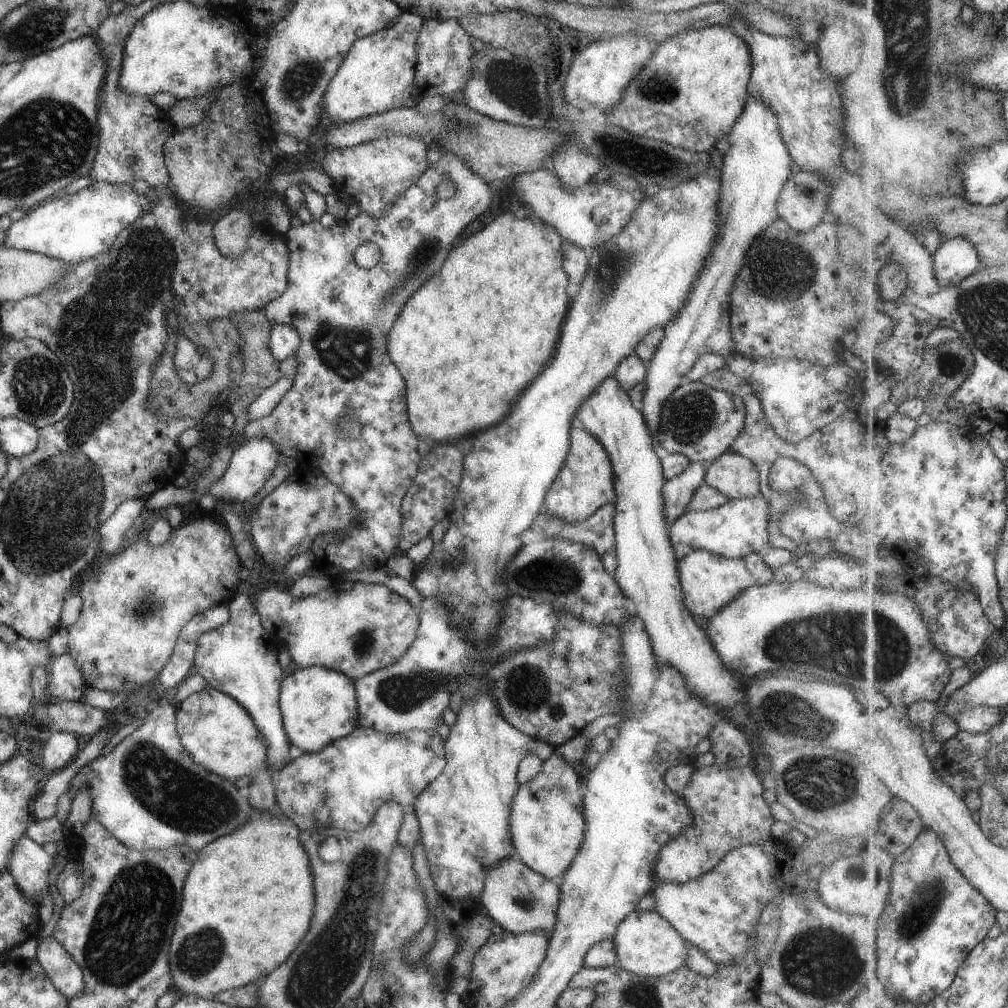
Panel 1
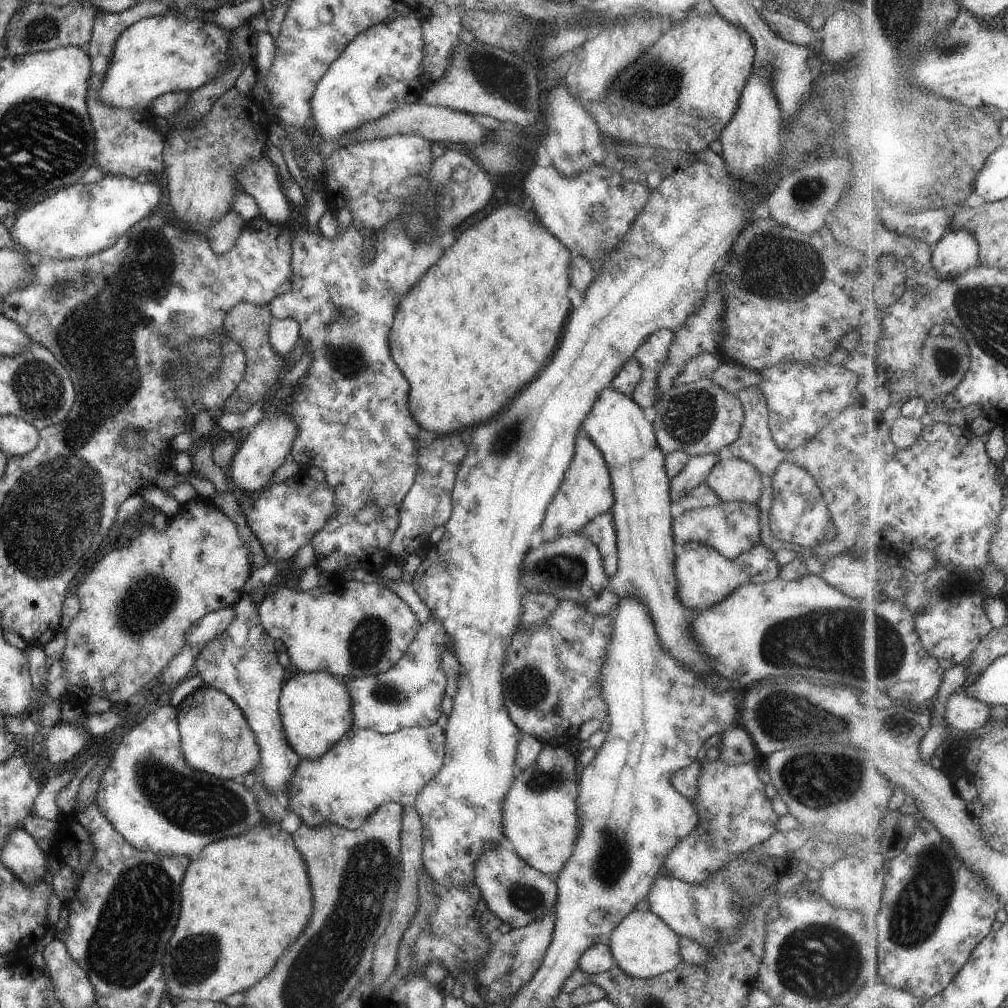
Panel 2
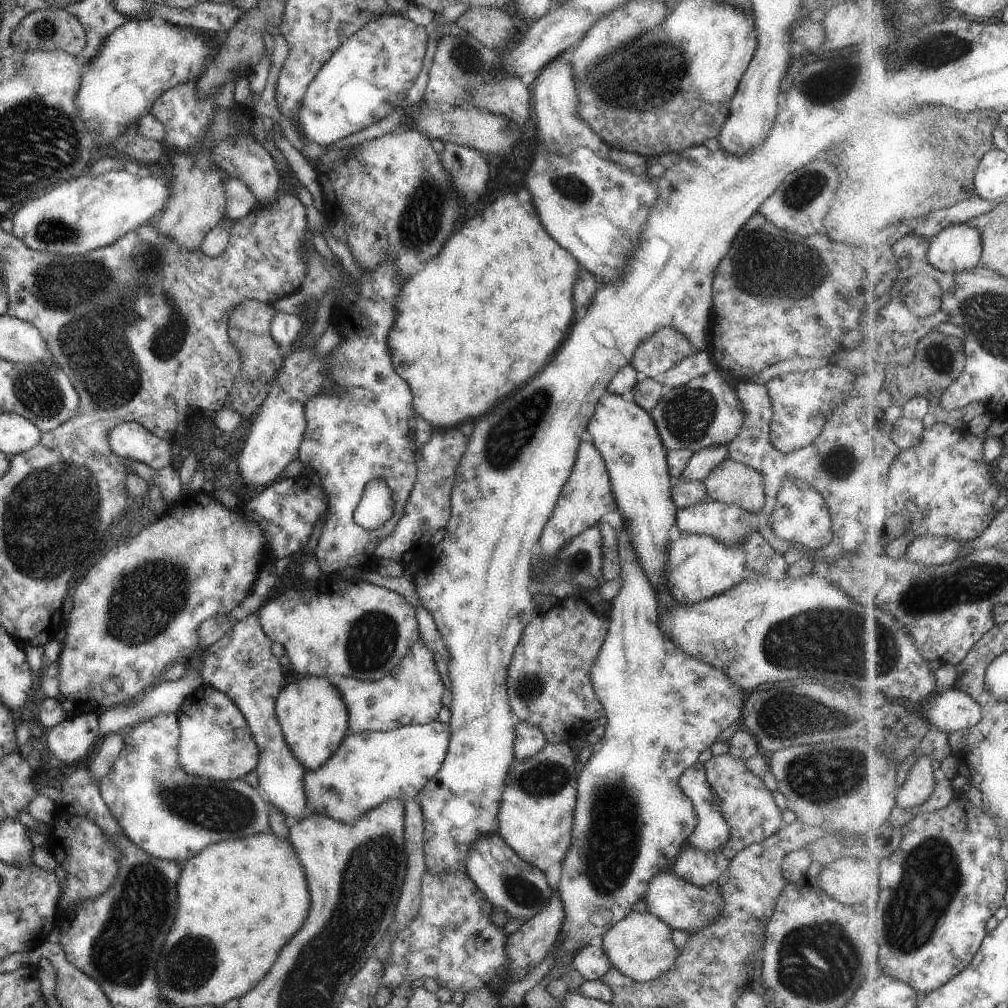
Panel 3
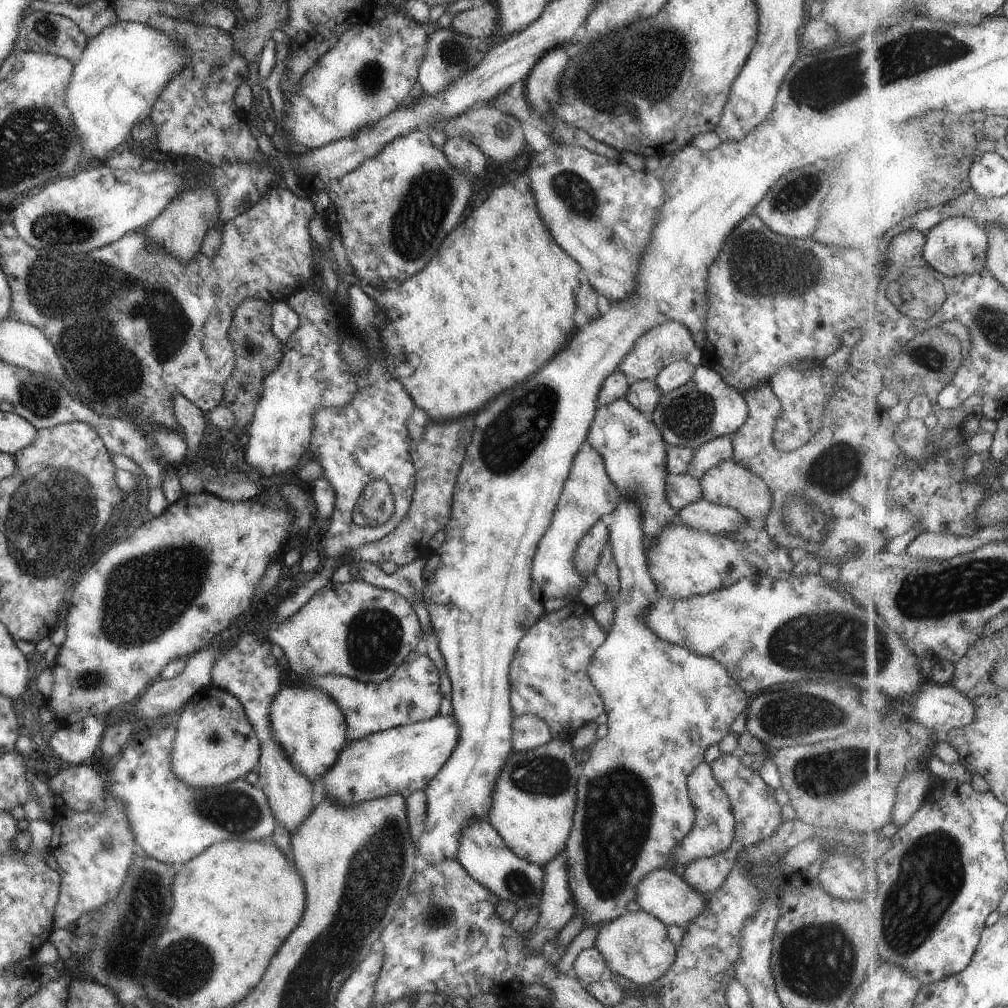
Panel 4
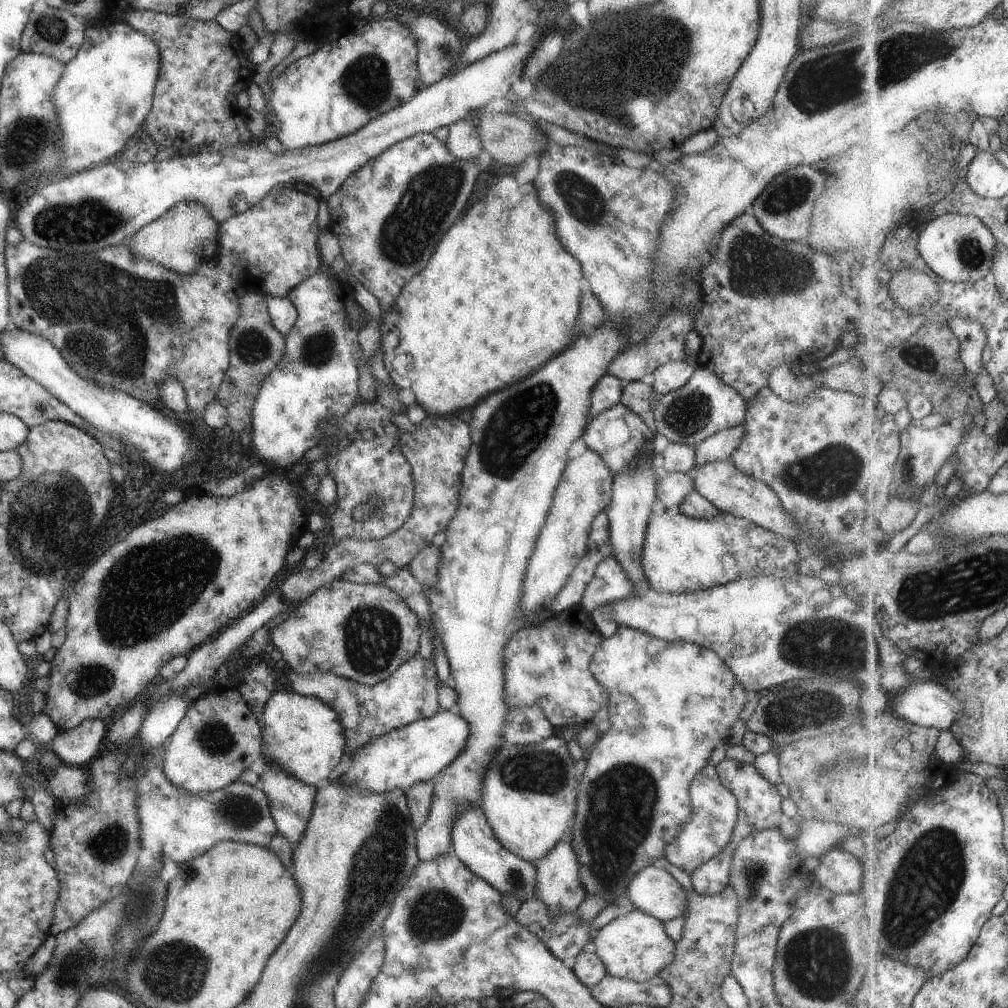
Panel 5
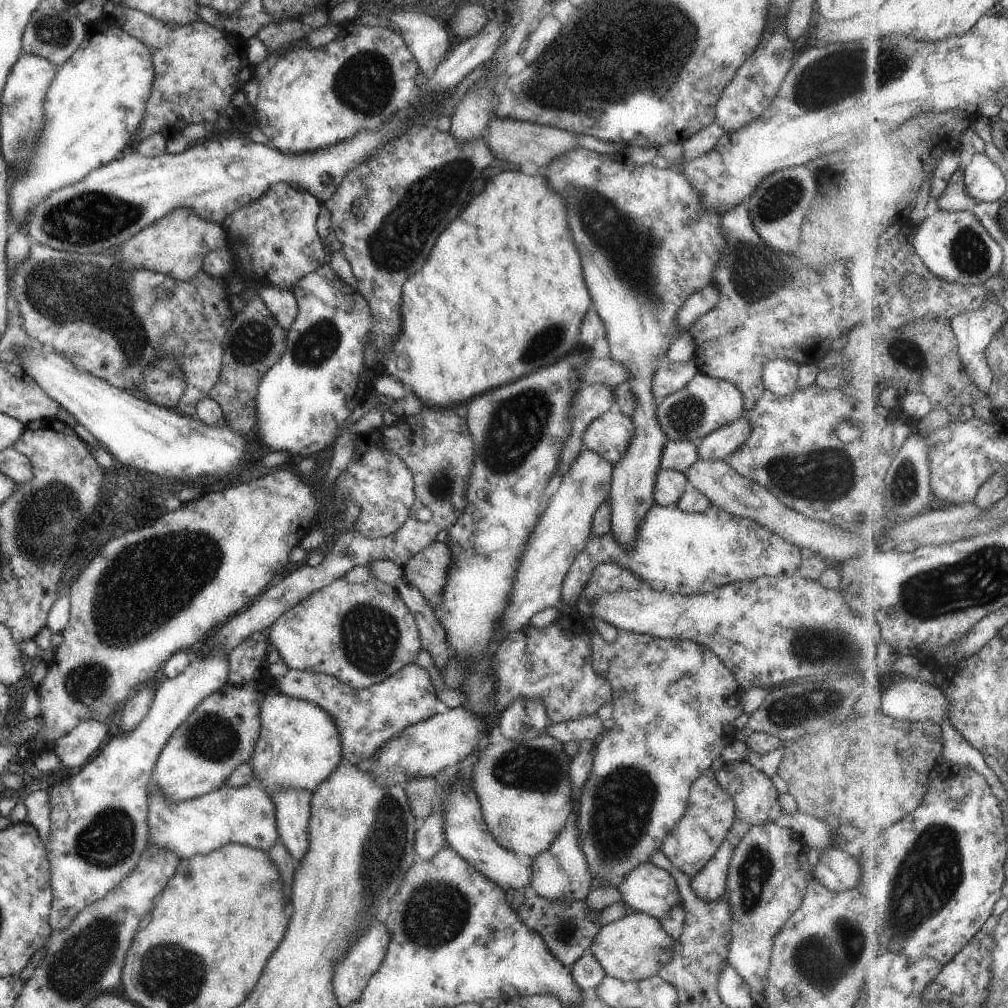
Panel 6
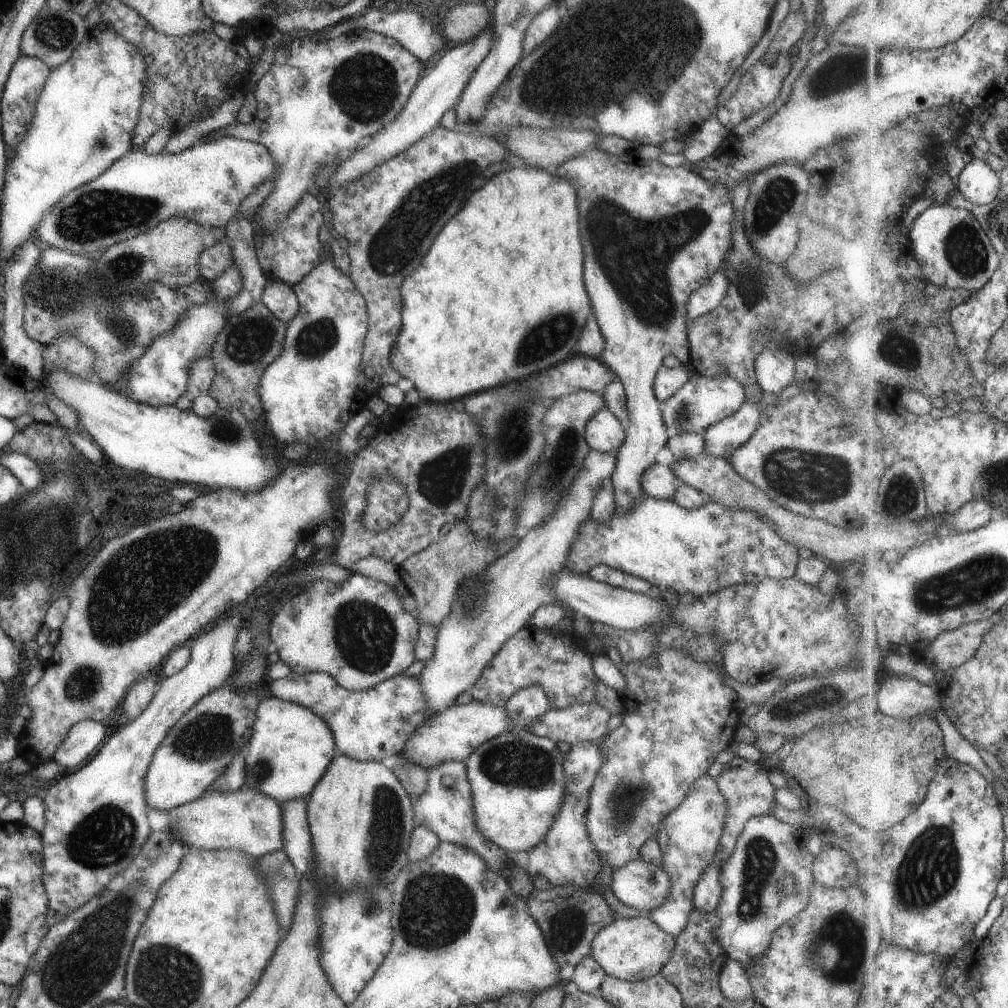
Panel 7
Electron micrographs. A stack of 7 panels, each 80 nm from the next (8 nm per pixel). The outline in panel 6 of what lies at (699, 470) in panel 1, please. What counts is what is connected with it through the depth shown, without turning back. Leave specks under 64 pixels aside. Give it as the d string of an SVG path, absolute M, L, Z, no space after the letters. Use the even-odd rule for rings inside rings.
M744 412L738 419L706 434L697 445L696 455L701 460L724 460L735 452L750 432L750 423Z

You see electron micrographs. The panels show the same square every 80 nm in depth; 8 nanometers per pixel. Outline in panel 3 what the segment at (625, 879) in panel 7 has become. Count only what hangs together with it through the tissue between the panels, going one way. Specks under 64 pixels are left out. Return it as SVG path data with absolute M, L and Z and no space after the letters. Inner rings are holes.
M662 869L649 880L642 900L646 904L645 910L654 914L670 930L677 929L688 932L689 935L696 933L709 921L717 918L722 907L717 882L704 887L696 887L685 882L681 877L675 876L669 869Z

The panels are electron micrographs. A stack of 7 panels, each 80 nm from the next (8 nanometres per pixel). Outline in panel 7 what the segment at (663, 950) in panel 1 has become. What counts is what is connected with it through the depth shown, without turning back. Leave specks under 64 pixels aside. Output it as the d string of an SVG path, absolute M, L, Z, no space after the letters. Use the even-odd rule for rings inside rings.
M639 914L635 918L615 919L601 928L591 940L588 956L606 977L636 982L658 974L670 960L674 946L673 936L659 930L646 914Z

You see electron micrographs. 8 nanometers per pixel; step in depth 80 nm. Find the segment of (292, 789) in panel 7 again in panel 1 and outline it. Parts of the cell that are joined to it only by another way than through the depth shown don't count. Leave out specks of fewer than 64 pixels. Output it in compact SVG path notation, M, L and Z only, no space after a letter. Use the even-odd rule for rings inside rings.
M323 666L293 668L286 673L278 692L281 725L288 744L297 754L315 754L357 727L353 680Z

